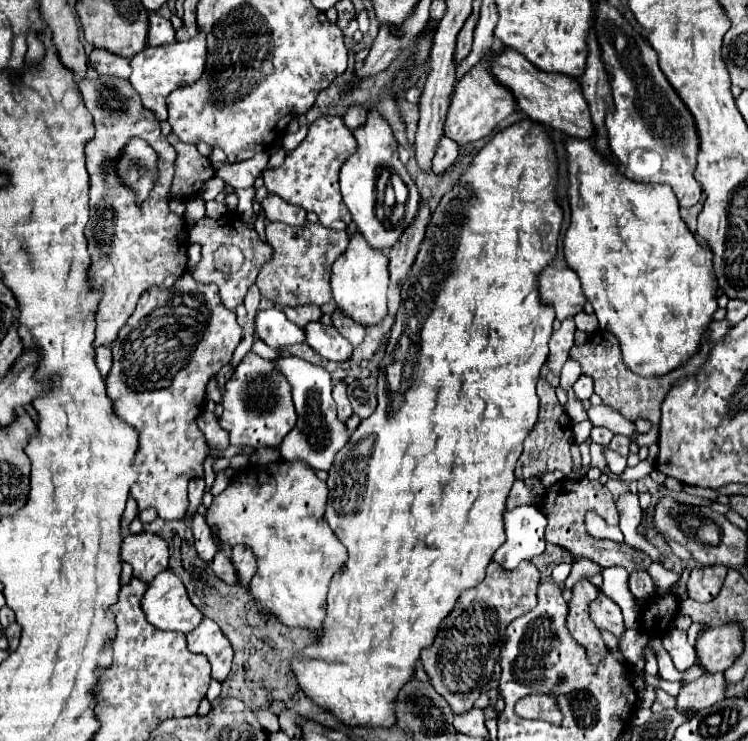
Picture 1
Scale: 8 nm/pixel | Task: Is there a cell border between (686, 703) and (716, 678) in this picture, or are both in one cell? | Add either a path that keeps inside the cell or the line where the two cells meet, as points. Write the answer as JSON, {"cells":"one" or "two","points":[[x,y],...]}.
{"cells":"one","points":[[708,700]]}

